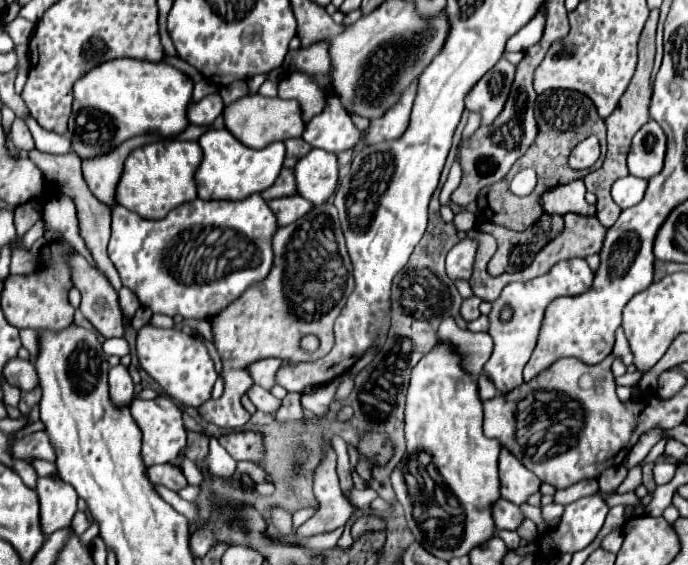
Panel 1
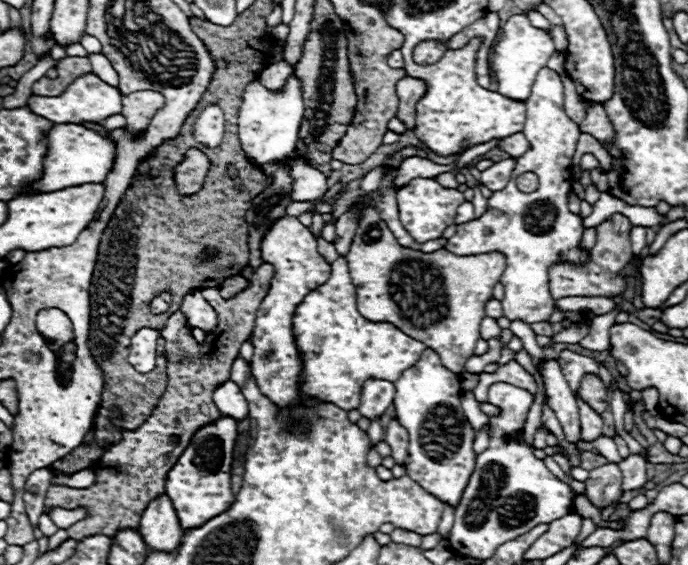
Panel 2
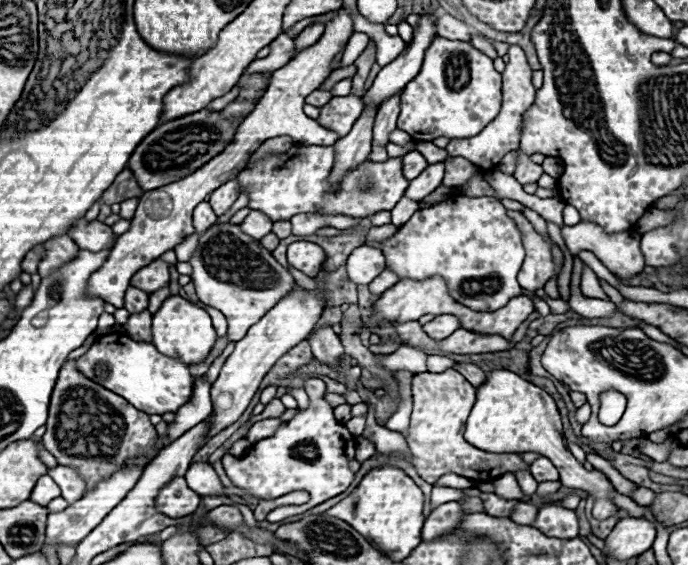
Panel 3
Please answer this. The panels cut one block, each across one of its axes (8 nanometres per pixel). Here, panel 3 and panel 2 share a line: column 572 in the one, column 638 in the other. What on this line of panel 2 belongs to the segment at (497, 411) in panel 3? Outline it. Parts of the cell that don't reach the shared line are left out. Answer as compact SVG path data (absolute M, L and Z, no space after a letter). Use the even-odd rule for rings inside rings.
M628 456L620 464L622 490L636 490L646 484L646 462L640 456Z

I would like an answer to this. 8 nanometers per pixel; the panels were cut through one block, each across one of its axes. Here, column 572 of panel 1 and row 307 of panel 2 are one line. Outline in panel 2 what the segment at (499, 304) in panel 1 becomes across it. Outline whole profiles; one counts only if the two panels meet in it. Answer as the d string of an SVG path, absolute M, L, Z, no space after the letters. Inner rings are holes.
M294 216L280 218L280 222L274 222L272 230L264 234L262 258L264 262L274 266L274 278L256 314L256 324L252 332L252 342L254 342L254 356L250 364L252 374L258 388L280 408L310 404L314 398L298 396L296 376L302 370L302 360L296 354L298 350L292 334L292 316L302 298L330 278L330 264L324 262L324 258L318 254L316 238L312 236L312 232L306 226L302 226Z

